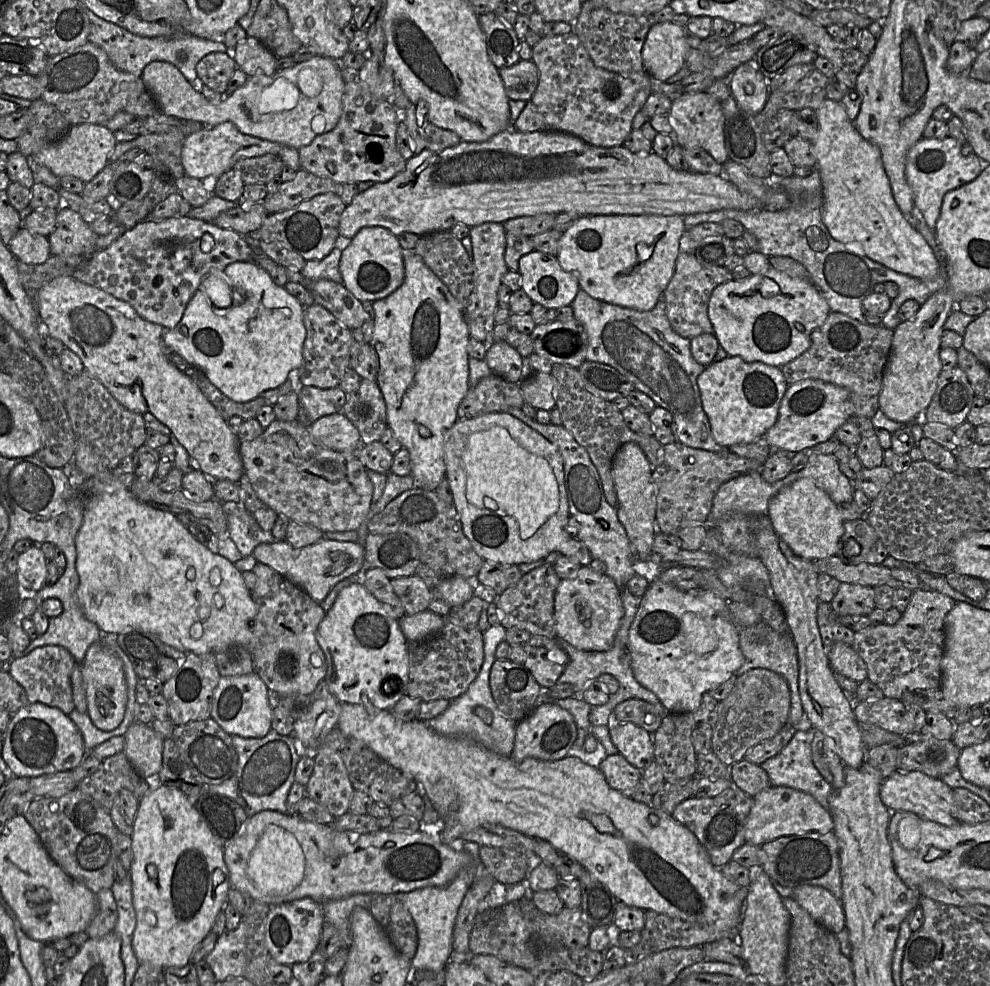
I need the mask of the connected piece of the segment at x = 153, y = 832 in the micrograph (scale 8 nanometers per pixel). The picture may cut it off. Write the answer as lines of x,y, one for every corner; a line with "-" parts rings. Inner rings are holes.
164,785
150,790
140,800
131,838
133,861
129,875
136,913
132,941
134,953
139,964
183,968
196,946
211,932
218,913
227,901
231,885
222,842
183,792

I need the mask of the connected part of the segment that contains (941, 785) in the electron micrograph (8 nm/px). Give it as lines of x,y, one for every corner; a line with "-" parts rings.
896,770
881,784
880,798
893,812
911,812
923,819
945,826
953,826
960,822
956,815
952,789
942,779
930,777
920,771

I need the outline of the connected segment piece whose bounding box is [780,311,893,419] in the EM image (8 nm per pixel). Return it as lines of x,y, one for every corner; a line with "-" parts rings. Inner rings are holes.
830,312
825,322
810,334
811,346
800,356
780,367
788,385
806,379
818,379
846,388
854,407
854,416
871,419
878,410
879,394
888,360
893,330
870,325
841,312

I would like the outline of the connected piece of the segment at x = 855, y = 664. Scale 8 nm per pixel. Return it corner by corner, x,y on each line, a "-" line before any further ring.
835,642
830,646
827,656
835,674
858,683
867,679
867,667
851,646

